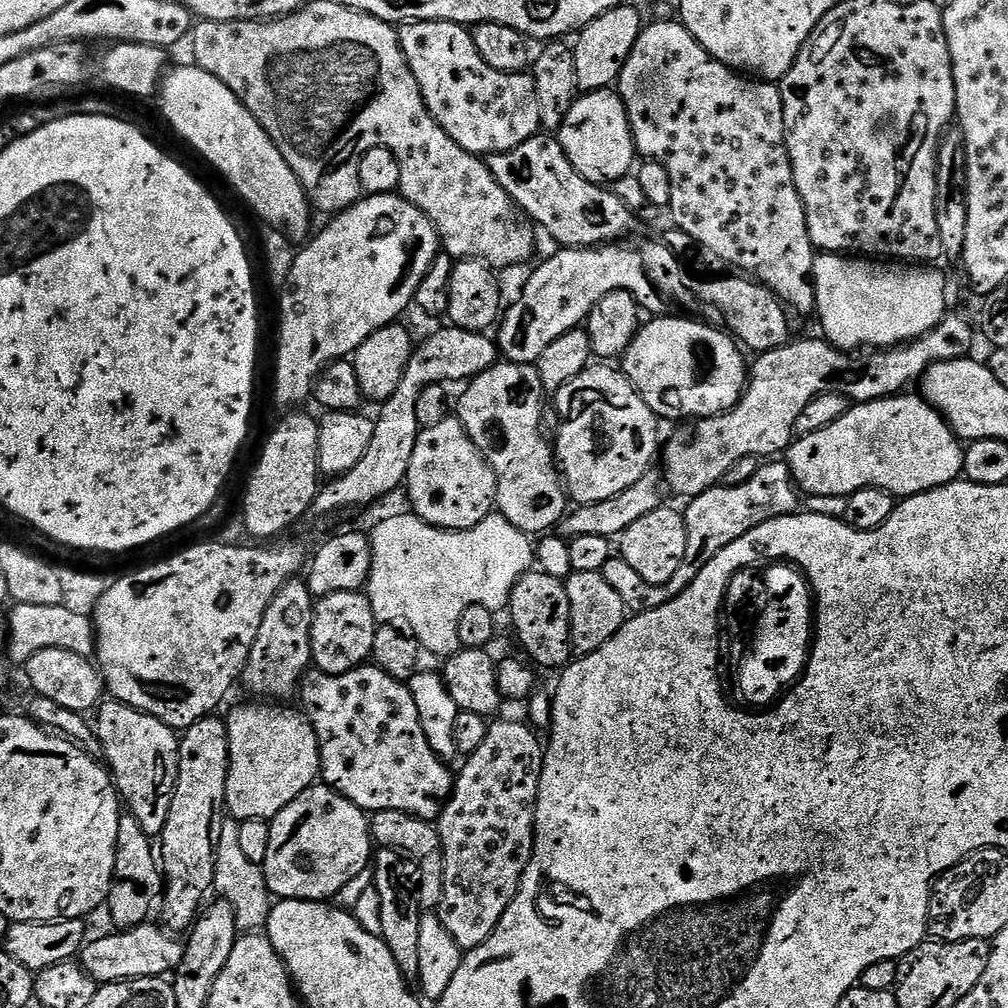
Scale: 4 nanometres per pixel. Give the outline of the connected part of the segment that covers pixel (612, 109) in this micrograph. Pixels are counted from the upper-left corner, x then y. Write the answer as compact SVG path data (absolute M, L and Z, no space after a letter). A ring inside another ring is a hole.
M600 88L597 92L577 95L574 106L570 106L570 114L566 114L558 130L558 139L574 170L578 170L578 174L592 184L615 185L616 181L633 171L638 160L626 106L619 91L612 88Z

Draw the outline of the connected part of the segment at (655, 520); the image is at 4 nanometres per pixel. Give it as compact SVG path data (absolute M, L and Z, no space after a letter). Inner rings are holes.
M667 506L650 510L650 514L646 514L643 518L638 518L638 522L634 522L633 525L626 526L626 530L618 537L619 559L624 560L626 566L630 566L630 570L634 570L634 574L638 574L638 578L642 578L651 584L670 582L670 578L674 578L674 574L678 574L678 566L684 564L687 549L688 521L685 513L681 509L679 512L678 509L667 508Z

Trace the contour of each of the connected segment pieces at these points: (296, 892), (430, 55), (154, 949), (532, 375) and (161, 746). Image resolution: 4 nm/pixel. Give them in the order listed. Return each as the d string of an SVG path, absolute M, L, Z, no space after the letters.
M317 782L302 790L302 794L298 794L294 802L290 802L270 821L270 847L262 867L273 897L281 900L328 902L336 898L332 896L338 895L351 880L358 879L363 872L365 875L373 856L374 841L369 813L329 788L327 784Z
M418 20L411 24L399 25L402 54L406 54L406 62L418 82L418 90L430 110L430 114L470 154L487 158L514 150L514 146L522 146L529 138L541 131L540 111L538 110L538 94L531 75L518 72L499 72L494 70L478 54L478 46L474 46L471 31L465 25L446 22L445 20Z
M145 922L137 928L117 931L117 936L104 936L101 940L85 943L78 957L80 967L100 986L147 976L164 978L175 973L176 967L184 960L184 944L176 941L179 939L167 928L152 923Z
M497 362L492 367L487 368L485 372L480 372L478 375L472 377L467 381L464 393L460 396L460 413L458 413L458 419L460 425L466 430L468 437L474 442L474 446L478 446L478 450L488 460L488 465L494 470L496 475L496 508L499 515L505 516L509 522L514 526L518 526L518 530L527 532L529 534L547 533L549 530L555 529L559 525L560 521L564 519L566 513L570 508L570 497L564 487L564 481L560 475L560 469L556 463L556 457L554 455L553 445L546 437L540 433L540 427L544 424L544 404L543 400L546 399L546 393L542 382L540 381L540 375L536 369L535 364L513 364L511 362Z
M111 698L99 705L95 716L94 731L100 740L100 752L127 815L134 817L148 836L159 837L166 826L178 782L180 741L177 733L158 718Z

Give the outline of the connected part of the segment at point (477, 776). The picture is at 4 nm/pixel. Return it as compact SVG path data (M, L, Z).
M499 720L489 727L482 746L463 761L464 769L455 777L452 795L438 817L440 845L444 851L444 893L438 915L442 926L450 930L450 938L458 942L461 950L482 946L482 942L494 934L498 922L502 922L502 914L506 914L510 902L514 902L524 871L532 861L536 837L536 803L544 769L545 745L527 723L511 724L508 720Z

